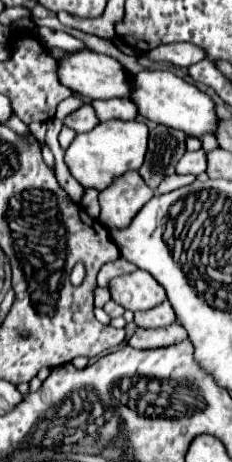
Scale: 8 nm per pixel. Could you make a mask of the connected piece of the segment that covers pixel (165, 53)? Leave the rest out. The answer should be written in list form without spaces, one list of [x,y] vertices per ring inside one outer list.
[[[177,43],[177,45],[163,45],[147,53],[149,59],[153,61],[169,61],[177,67],[189,67],[191,63],[203,61],[203,49],[187,43]]]

